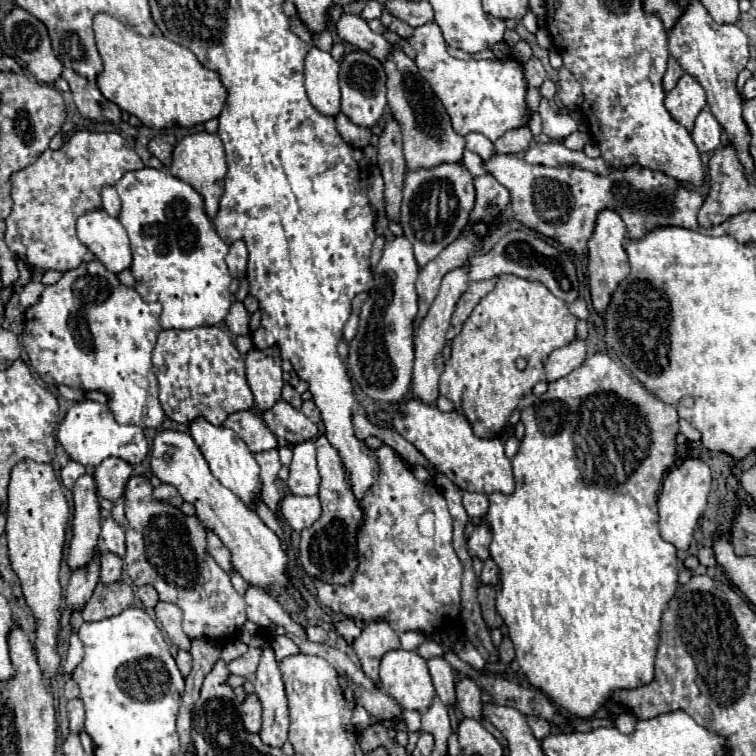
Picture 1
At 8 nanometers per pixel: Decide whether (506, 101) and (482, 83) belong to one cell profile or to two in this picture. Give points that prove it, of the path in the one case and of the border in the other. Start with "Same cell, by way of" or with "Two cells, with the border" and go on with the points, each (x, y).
Same cell, by way of (496, 92)

